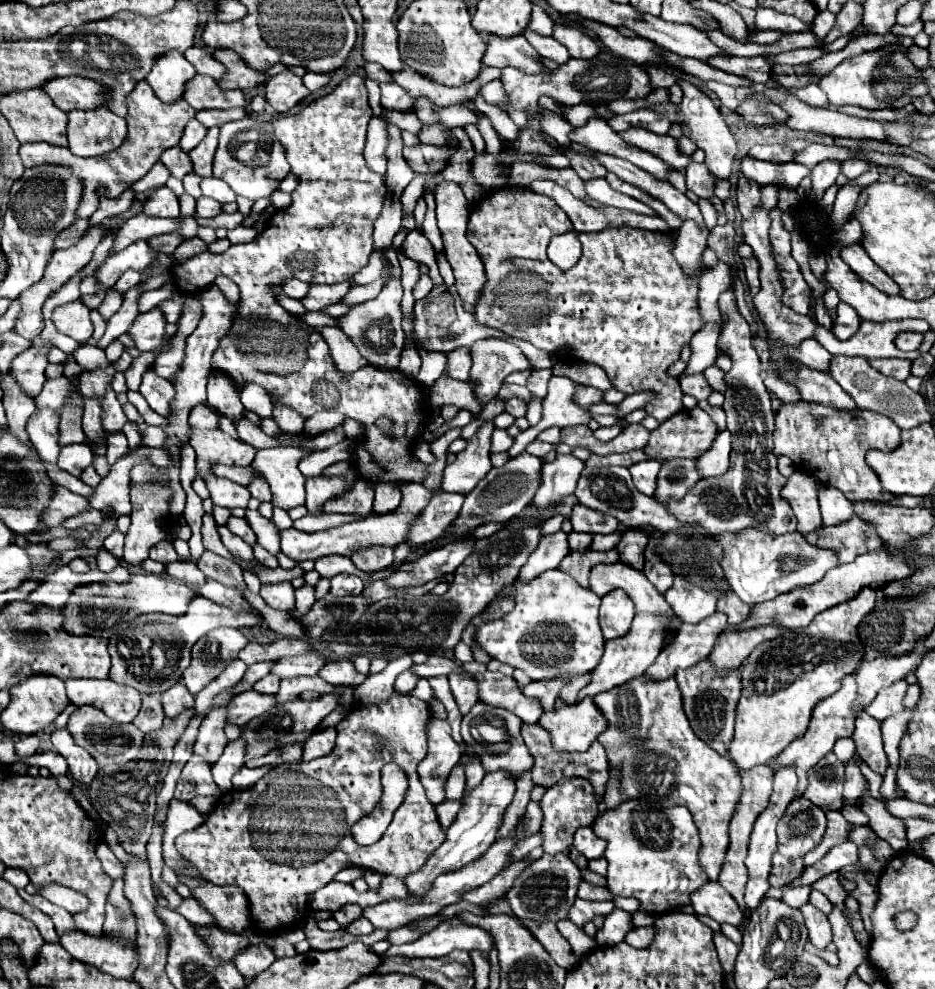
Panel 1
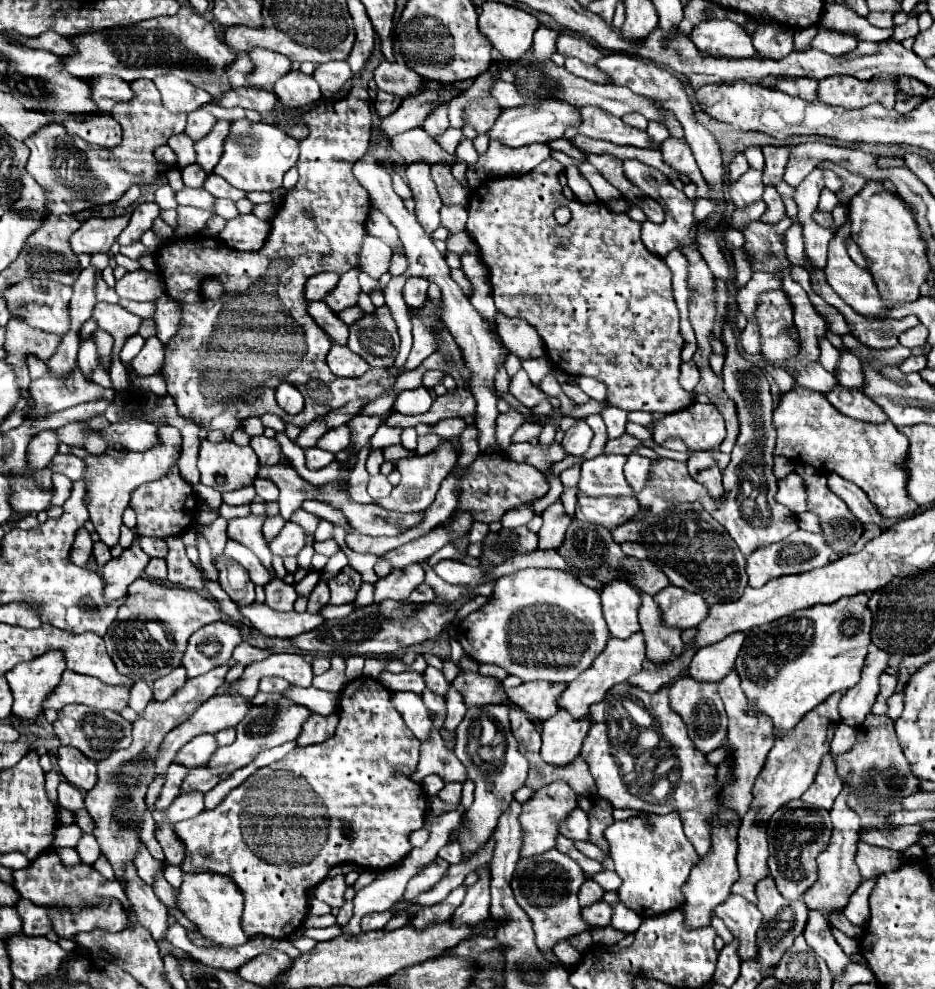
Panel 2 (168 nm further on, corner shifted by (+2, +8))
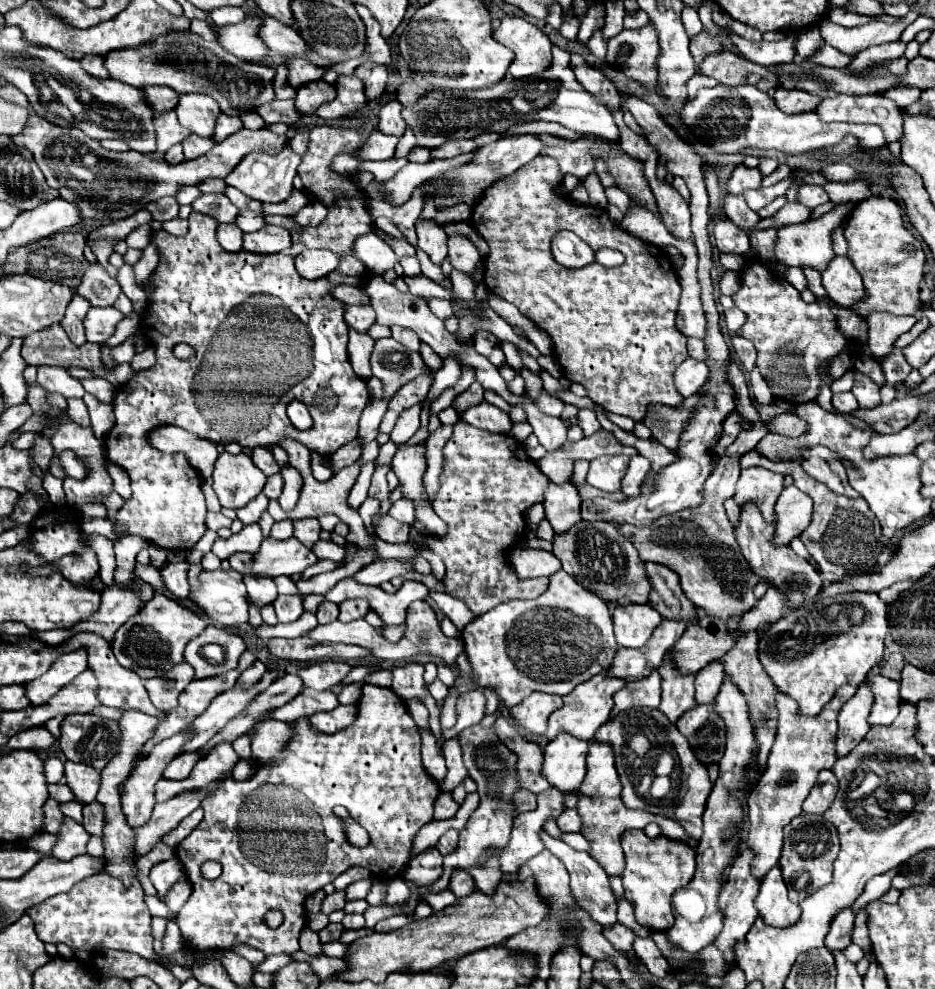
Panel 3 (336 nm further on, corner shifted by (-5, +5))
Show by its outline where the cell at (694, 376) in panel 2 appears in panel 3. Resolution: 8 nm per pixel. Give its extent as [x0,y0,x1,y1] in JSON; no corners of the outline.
[674,357,708,397]

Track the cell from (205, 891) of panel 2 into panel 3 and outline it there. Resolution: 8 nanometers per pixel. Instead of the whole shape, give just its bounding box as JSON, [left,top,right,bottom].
[234,945,266,967]

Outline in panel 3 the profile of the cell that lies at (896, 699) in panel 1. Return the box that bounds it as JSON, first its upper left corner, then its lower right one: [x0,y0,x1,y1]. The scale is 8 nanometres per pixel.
[868,673,900,725]

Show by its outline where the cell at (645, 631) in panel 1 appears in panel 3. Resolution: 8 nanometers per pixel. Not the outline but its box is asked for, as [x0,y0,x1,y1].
[544,671,626,743]

